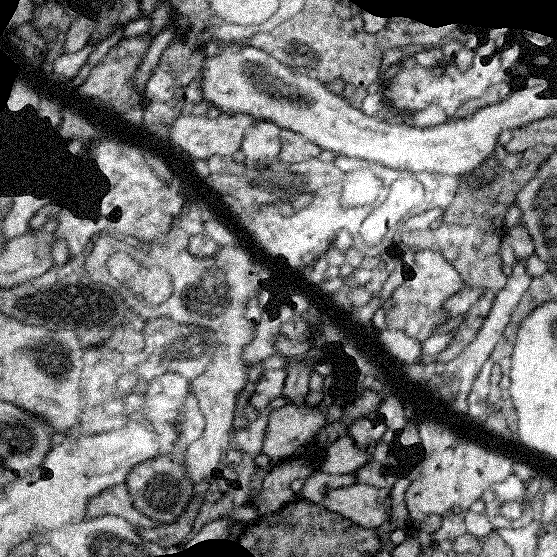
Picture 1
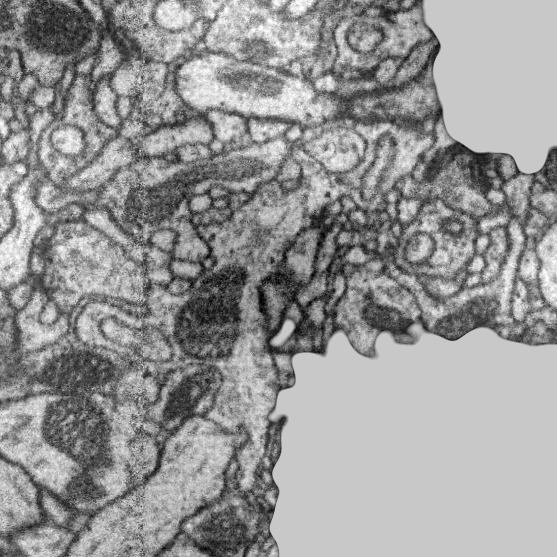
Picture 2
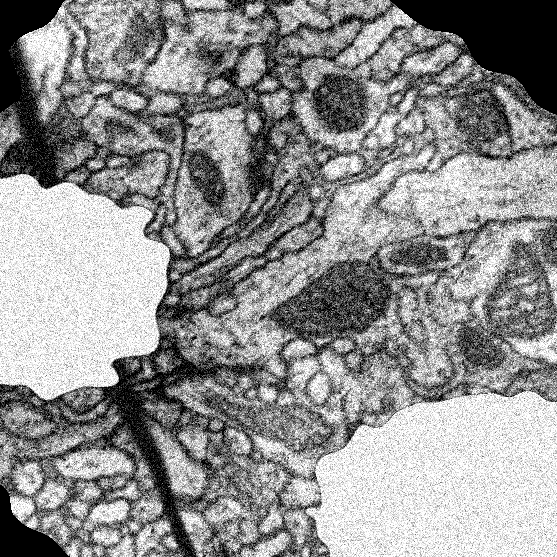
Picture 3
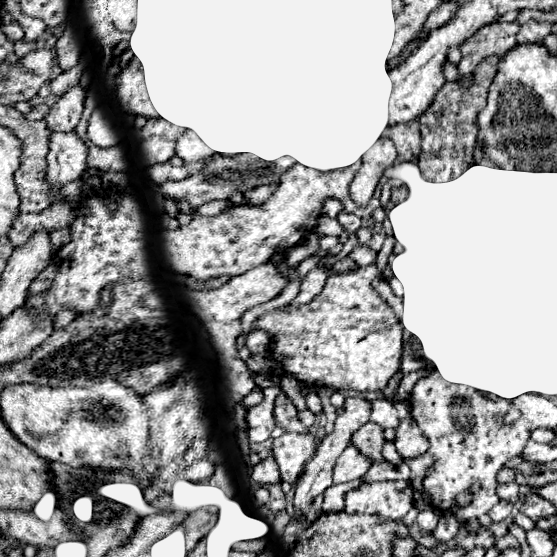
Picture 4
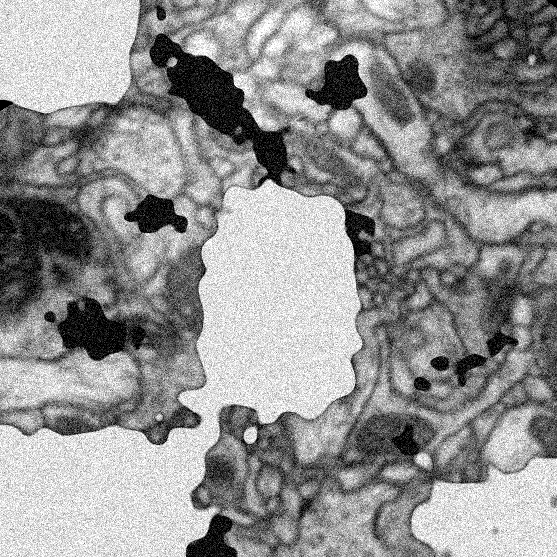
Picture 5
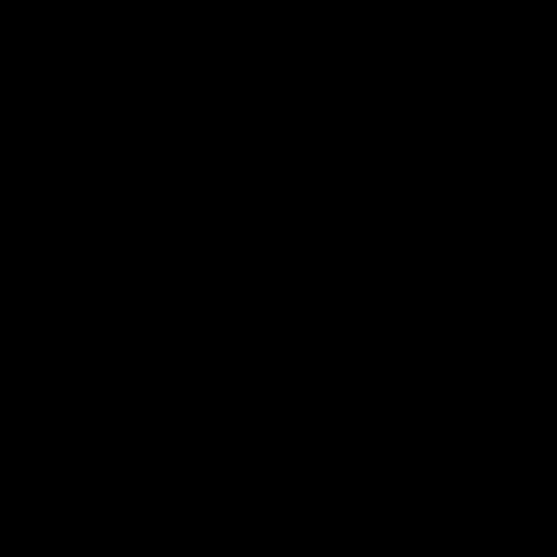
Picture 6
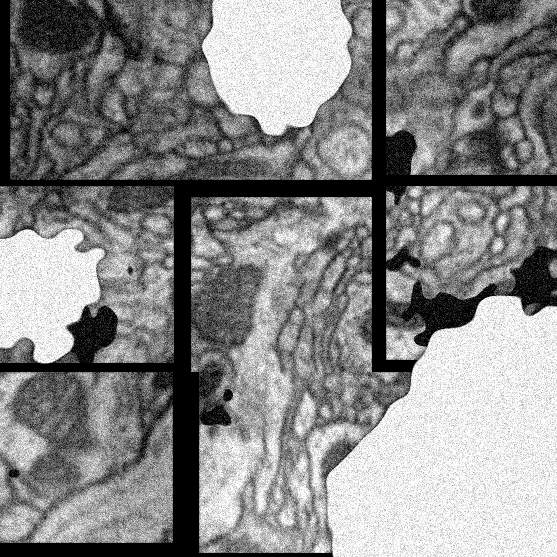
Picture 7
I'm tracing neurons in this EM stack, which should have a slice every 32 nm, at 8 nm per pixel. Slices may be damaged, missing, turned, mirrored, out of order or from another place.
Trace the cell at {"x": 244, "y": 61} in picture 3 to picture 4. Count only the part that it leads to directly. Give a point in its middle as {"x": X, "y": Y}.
{"x": 385, "y": 413}

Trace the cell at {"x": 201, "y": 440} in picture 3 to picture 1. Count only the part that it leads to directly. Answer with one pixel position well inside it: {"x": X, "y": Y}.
{"x": 261, "y": 142}

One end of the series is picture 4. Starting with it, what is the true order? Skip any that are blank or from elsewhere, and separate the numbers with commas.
4, 1, 5, 2, 7, 3

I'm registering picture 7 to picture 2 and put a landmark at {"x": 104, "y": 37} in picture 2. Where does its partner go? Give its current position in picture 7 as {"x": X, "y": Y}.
{"x": 107, "y": 34}

